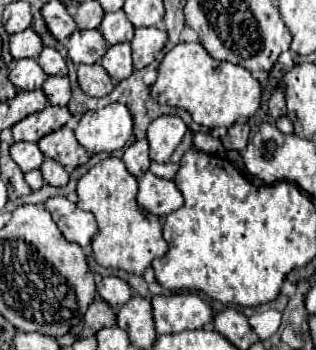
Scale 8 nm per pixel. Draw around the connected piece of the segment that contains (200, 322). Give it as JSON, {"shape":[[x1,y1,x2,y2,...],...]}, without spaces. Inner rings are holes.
{"shape":[[197,294,153,296,153,316,157,334,173,334,183,330,197,330,213,322,213,308]]}

